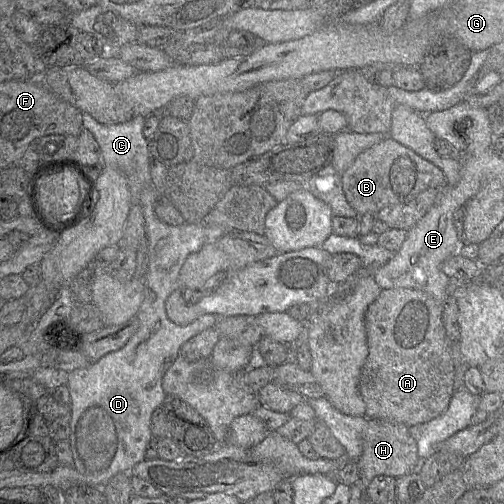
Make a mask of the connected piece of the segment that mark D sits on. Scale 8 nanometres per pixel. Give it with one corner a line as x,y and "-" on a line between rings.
153,185
145,187
139,198
146,225
146,237
149,248
148,270
144,275
144,298
135,316
138,328
129,341
119,350
104,355
85,368
69,372
67,386
71,397
71,422
69,444
72,451
72,466
83,477
83,483
102,487
110,478
121,472
129,472
137,463
145,459
145,452
152,438
150,419
152,412
161,406
166,397
162,388
162,379
171,364
180,356
181,346
202,331
215,327
219,317
206,314
185,326
173,323
167,316
165,301
176,289
180,289
179,272
191,251
191,241
197,238
205,245
217,246
225,253
223,273
232,273
249,264
278,255
278,251
265,237
253,232
232,228
207,227
199,222
171,226
162,222
154,212
154,202
158,191

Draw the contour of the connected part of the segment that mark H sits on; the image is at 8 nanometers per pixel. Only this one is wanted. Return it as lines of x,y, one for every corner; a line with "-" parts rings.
372,418
362,435
362,452
357,458
356,465
359,477
367,487
376,475
387,475
399,478
413,472
418,461
418,448
409,432
409,426
385,419

